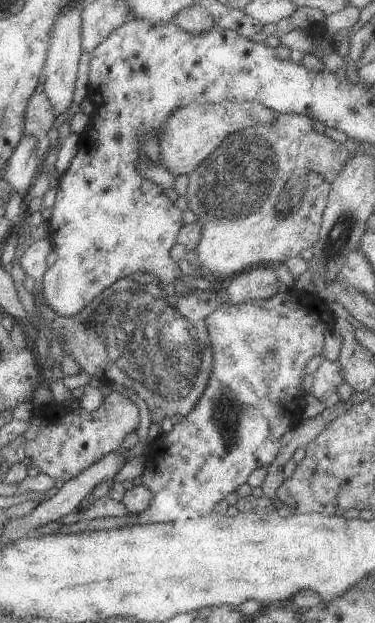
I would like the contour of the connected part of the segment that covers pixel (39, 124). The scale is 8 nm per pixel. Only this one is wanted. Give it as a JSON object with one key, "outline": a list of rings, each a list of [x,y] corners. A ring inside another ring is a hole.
{"outline":[[[45,91],[35,92],[28,101],[25,112],[24,135],[34,135],[39,140],[37,157],[52,147],[53,142],[48,139],[48,131],[53,127],[55,114],[50,99]]]}

